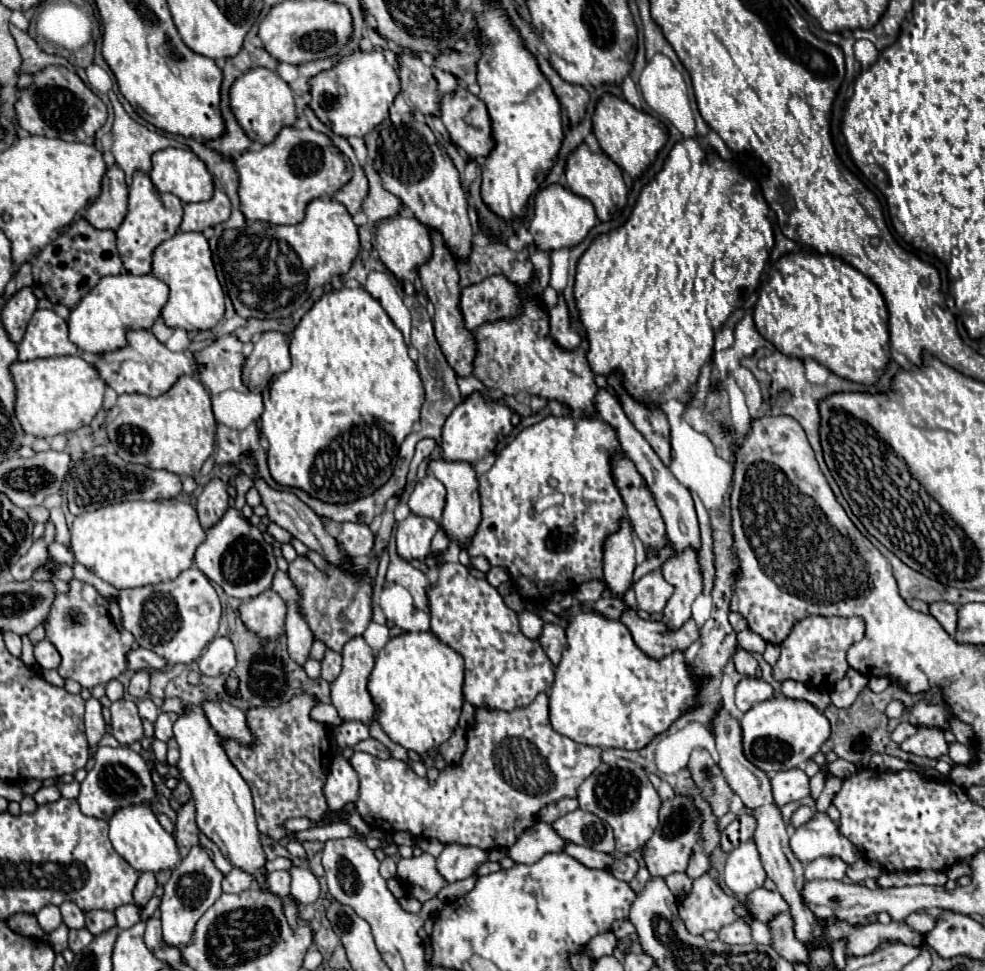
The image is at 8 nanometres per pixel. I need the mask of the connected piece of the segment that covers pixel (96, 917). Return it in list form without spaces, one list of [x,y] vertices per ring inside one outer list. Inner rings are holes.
[[[88,911],[86,913],[86,929],[92,933],[92,935],[100,935],[100,933],[106,933],[108,929],[116,927],[116,917],[114,913],[108,913],[108,911]]]

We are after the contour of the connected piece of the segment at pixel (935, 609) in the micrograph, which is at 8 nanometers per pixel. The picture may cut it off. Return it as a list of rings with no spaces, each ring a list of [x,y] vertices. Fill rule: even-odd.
[[[934,601],[930,607],[930,615],[934,615],[938,619],[938,623],[946,629],[948,635],[954,635],[956,633],[956,621],[958,621],[958,615],[956,615],[956,605],[952,603],[944,603],[944,601]]]

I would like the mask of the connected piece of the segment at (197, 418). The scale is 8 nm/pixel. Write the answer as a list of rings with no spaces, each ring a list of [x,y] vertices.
[[[182,375],[164,395],[156,399],[142,393],[122,393],[116,405],[108,411],[104,429],[116,453],[124,461],[194,477],[212,453],[216,419],[212,415],[206,387],[190,375]]]

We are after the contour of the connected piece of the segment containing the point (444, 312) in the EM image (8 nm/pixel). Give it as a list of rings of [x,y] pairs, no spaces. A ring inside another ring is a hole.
[[[438,231],[430,233],[432,237],[432,255],[430,259],[420,265],[418,275],[420,281],[424,285],[424,291],[428,293],[428,299],[434,303],[436,307],[436,317],[434,317],[434,331],[436,331],[436,339],[446,355],[446,361],[450,363],[450,367],[460,375],[460,377],[468,377],[472,375],[472,361],[476,357],[476,341],[472,331],[468,331],[464,327],[464,319],[458,307],[460,301],[460,283],[458,283],[458,271],[456,271],[456,259],[452,255],[452,251],[446,247],[442,235]]]

